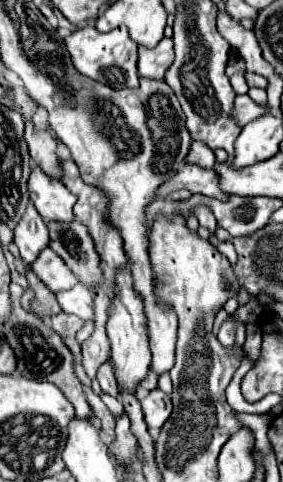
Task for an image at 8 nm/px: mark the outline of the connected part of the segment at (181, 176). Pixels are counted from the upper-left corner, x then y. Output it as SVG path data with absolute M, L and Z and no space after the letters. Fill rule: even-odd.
M184 164L172 180L162 184L160 190L158 190L158 198L166 198L168 192L180 190L180 188L186 188L194 194L198 192L198 194L204 194L204 196L210 196L210 198L228 200L232 196L232 194L220 190L220 176L214 170L204 170L204 168L192 166L192 164Z

